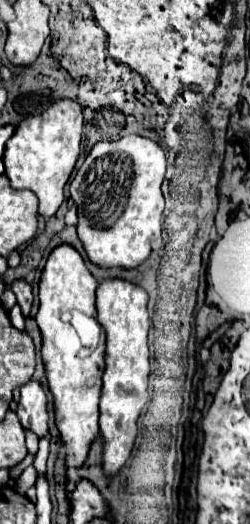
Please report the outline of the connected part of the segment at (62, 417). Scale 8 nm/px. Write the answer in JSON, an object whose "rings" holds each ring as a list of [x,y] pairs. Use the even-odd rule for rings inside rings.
{"rings":[[[60,245],[60,247],[56,247],[50,253],[50,257],[48,257],[48,261],[44,265],[42,277],[40,277],[40,285],[38,285],[40,307],[38,307],[35,320],[38,323],[38,327],[40,327],[40,333],[42,333],[42,349],[40,349],[40,353],[42,353],[42,359],[44,359],[46,381],[48,381],[50,393],[52,393],[52,401],[54,401],[54,421],[56,421],[56,427],[60,431],[60,441],[62,441],[64,451],[66,451],[66,459],[64,459],[66,471],[68,469],[78,469],[78,467],[84,465],[84,461],[88,457],[88,451],[90,451],[90,445],[100,433],[100,429],[98,429],[98,403],[100,403],[102,371],[104,371],[104,349],[106,347],[104,347],[104,339],[102,339],[102,341],[96,341],[94,349],[88,349],[84,345],[84,341],[78,339],[78,333],[76,333],[74,325],[68,325],[68,323],[62,321],[62,315],[66,311],[80,311],[80,313],[84,313],[88,317],[94,317],[96,315],[96,305],[94,305],[96,285],[98,283],[88,273],[84,259],[70,245]]]}

